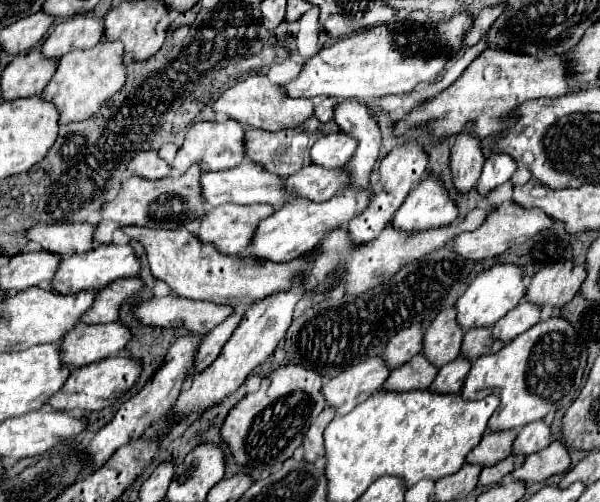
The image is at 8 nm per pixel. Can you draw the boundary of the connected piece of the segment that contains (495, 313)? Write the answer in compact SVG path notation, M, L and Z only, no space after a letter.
M497 264L485 272L481 272L471 286L465 290L465 294L457 300L457 322L461 328L491 328L499 318L503 318L513 306L519 304L519 300L525 294L523 276L519 266L515 264Z

